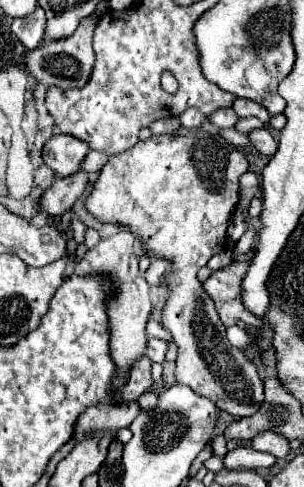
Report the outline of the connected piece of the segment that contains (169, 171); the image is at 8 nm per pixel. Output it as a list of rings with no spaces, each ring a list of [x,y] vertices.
[[[182,126],[182,128],[180,128],[176,134],[172,134],[172,136],[170,136],[170,134],[152,136],[150,140],[138,142],[138,144],[132,146],[130,150],[112,156],[112,158],[108,160],[108,164],[100,170],[98,180],[94,182],[92,192],[88,194],[88,198],[86,198],[86,202],[84,202],[84,208],[86,208],[96,220],[100,220],[100,222],[110,222],[110,224],[118,224],[118,226],[126,226],[132,234],[136,234],[136,238],[138,238],[138,242],[140,242],[140,246],[142,246],[142,250],[144,250],[144,254],[156,256],[156,258],[166,258],[166,260],[170,262],[170,272],[166,274],[166,284],[168,284],[170,294],[168,294],[168,300],[166,300],[166,304],[164,304],[164,308],[162,308],[162,326],[164,326],[166,330],[170,330],[172,340],[174,340],[176,346],[178,346],[176,380],[178,380],[180,384],[190,386],[196,394],[200,394],[200,396],[204,396],[204,398],[210,398],[220,410],[224,410],[224,412],[228,412],[228,414],[232,414],[232,416],[238,416],[238,418],[252,416],[252,414],[260,408],[260,404],[262,404],[262,400],[264,400],[264,384],[262,384],[262,380],[258,378],[256,364],[250,362],[250,360],[242,354],[242,350],[234,348],[234,346],[228,342],[228,338],[226,338],[226,326],[224,326],[222,320],[218,318],[218,312],[216,312],[216,308],[214,308],[214,302],[212,302],[210,296],[204,292],[204,286],[202,286],[202,282],[198,280],[196,274],[198,274],[198,270],[200,270],[202,266],[206,266],[206,262],[208,262],[214,254],[218,254],[218,252],[222,252],[222,250],[226,248],[226,228],[228,228],[228,222],[230,222],[230,218],[232,218],[232,214],[234,214],[234,210],[236,210],[236,204],[238,204],[238,178],[240,178],[246,170],[248,170],[248,160],[246,160],[246,156],[244,156],[242,152],[236,152],[236,148],[230,146],[224,138],[220,138],[220,136],[216,136],[216,134],[208,134],[208,132],[200,130],[200,128],[188,130],[188,128]]]

